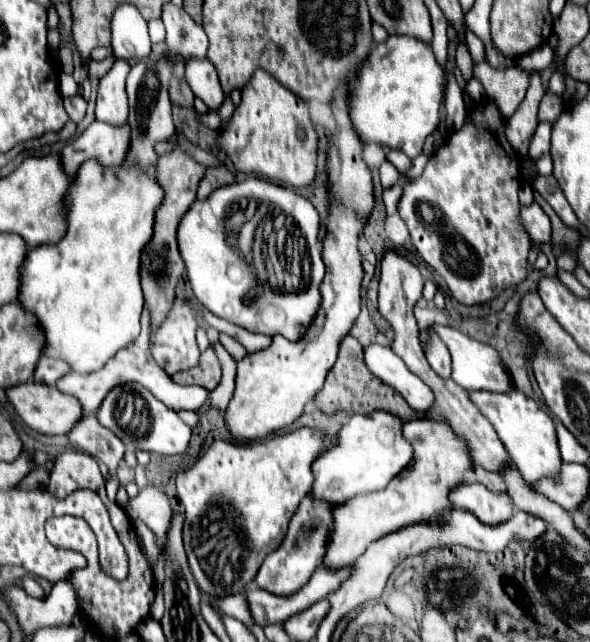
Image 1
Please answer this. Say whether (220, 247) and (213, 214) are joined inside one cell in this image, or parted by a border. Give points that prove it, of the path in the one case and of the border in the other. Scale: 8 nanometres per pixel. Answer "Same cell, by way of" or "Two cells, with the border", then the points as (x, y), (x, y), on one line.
Same cell, by way of (218, 231)

